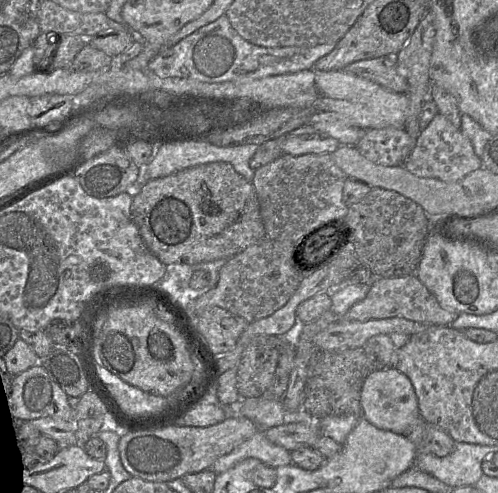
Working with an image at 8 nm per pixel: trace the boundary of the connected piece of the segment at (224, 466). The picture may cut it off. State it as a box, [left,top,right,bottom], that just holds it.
[211,430,292,474]

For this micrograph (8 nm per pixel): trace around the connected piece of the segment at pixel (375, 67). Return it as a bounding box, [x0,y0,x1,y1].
[340,57,407,93]

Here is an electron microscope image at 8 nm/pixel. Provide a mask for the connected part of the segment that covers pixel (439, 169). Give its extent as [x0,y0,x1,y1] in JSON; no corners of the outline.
[403,113,482,182]

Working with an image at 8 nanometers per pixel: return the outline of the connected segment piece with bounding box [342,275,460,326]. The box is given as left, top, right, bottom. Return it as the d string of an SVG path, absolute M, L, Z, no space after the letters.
M407 275L393 278L374 277L367 296L353 305L342 318L365 322L400 317L431 326L451 325L459 314L442 307L416 275Z

